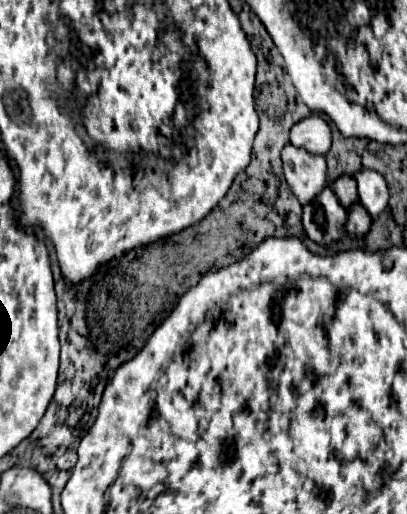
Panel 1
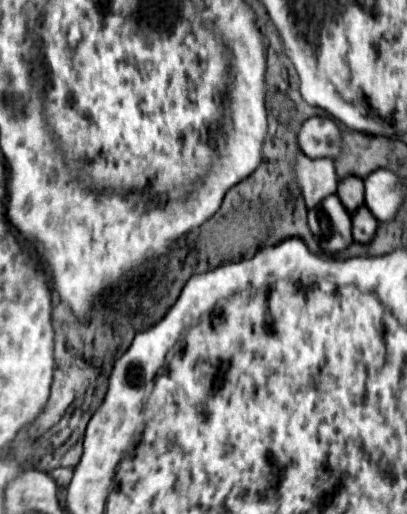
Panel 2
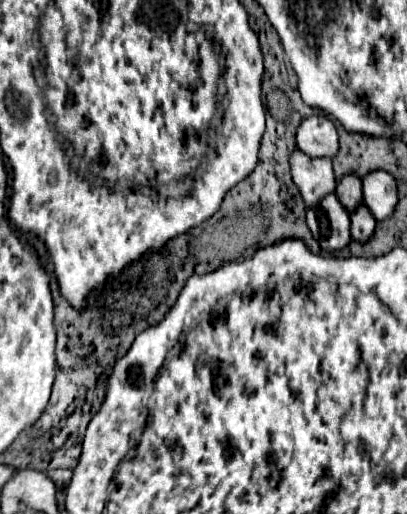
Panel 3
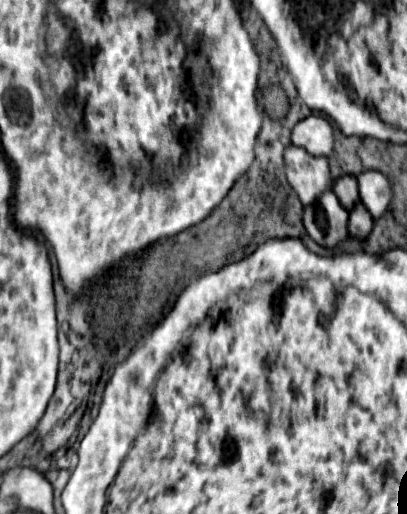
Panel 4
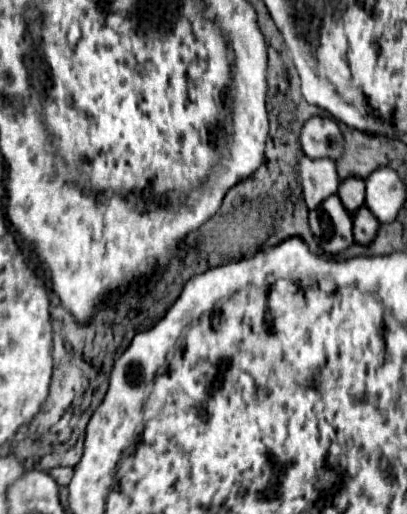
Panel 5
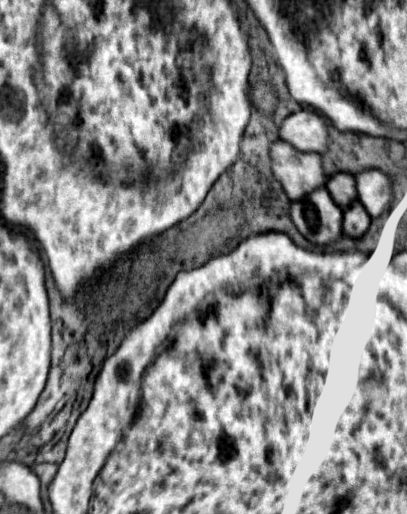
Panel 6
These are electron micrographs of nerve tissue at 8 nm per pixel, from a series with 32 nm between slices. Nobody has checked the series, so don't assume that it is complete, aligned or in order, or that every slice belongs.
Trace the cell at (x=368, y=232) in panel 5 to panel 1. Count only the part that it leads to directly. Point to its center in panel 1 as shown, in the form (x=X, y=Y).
(x=360, y=223)

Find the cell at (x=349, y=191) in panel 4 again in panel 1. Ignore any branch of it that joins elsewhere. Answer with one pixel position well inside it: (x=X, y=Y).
(x=345, y=188)

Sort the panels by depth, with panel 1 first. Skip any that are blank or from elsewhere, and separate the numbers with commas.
1, 4, 6, 3, 2, 5

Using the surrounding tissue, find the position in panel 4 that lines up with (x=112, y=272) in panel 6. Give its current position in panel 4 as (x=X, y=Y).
(x=121, y=276)

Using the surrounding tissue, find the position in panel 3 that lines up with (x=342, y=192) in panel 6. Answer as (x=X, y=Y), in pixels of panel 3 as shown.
(x=348, y=194)

